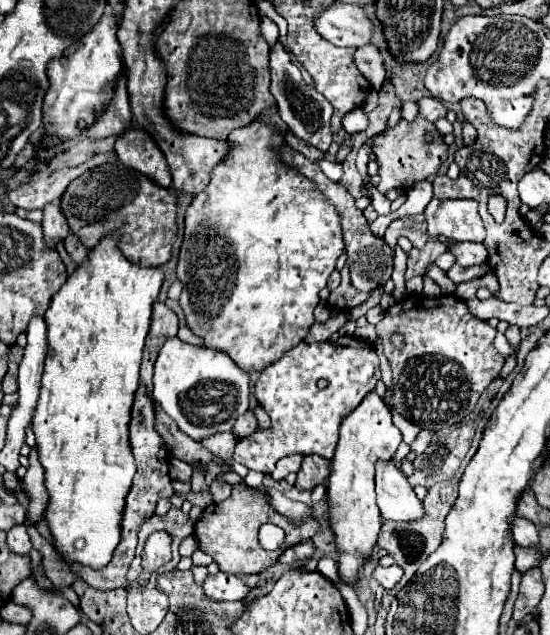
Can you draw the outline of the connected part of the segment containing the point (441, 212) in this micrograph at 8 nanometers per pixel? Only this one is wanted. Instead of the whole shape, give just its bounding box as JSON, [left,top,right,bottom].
[424,197,486,243]

